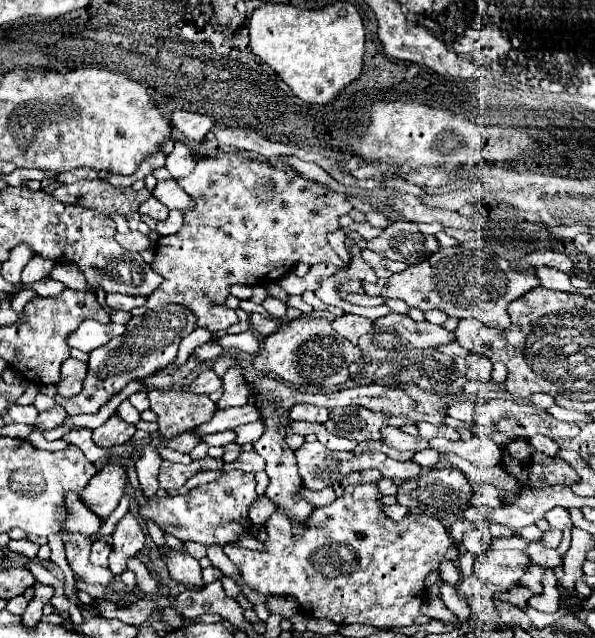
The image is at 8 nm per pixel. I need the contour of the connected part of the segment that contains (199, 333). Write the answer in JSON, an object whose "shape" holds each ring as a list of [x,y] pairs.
{"shape":[[[205,328],[194,329],[179,345],[178,354],[173,364],[183,364],[187,358],[193,353],[193,350],[208,342],[212,337],[212,333]]]}

